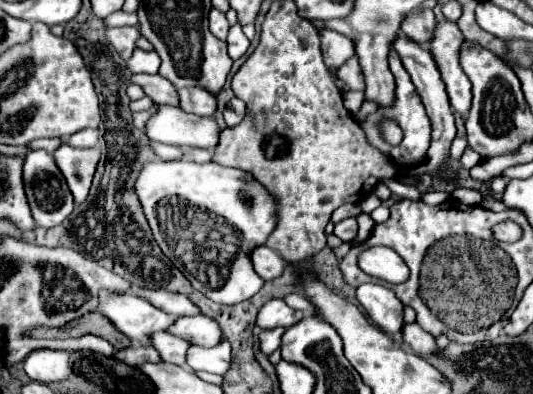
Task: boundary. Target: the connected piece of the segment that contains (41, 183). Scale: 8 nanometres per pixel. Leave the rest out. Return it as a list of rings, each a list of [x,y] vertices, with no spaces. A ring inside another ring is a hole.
[[[37,149],[37,151],[29,151],[25,157],[25,167],[23,167],[23,183],[25,183],[25,193],[31,205],[31,213],[33,219],[37,221],[39,227],[55,227],[61,225],[73,211],[75,201],[73,195],[65,183],[63,173],[59,171],[59,167],[55,165],[55,159],[51,153]],[[41,199],[43,199],[43,207],[41,207]]]

